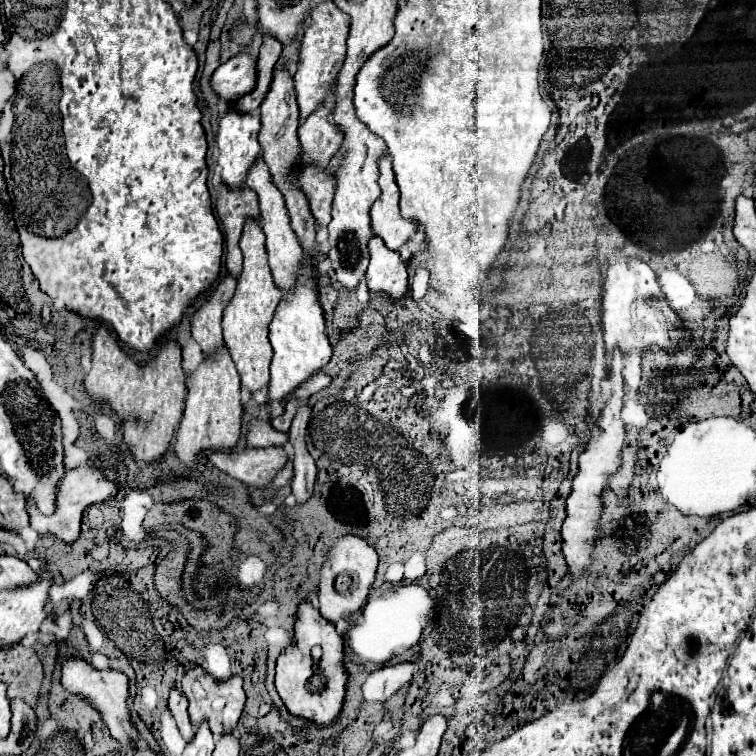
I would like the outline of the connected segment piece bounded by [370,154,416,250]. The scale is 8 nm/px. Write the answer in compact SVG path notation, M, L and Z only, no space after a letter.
M388 154L378 160L378 186L382 190L380 198L372 204L370 220L372 220L372 232L384 240L384 244L390 250L398 250L416 230L416 224L400 216L398 198L400 190L394 180L392 164Z

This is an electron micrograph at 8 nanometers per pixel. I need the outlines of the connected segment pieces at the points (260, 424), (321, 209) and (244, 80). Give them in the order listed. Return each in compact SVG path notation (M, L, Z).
M252 418L252 420L248 422L246 444L252 446L252 448L282 446L286 440L288 440L288 434L274 430L266 418Z
M308 168L300 172L298 176L298 186L304 190L312 216L316 218L318 224L328 226L330 222L330 206L332 206L332 196L334 196L334 186L332 186L332 174L328 170L316 170Z
M238 52L212 76L212 88L222 100L238 100L250 94L256 86L256 58L246 52Z

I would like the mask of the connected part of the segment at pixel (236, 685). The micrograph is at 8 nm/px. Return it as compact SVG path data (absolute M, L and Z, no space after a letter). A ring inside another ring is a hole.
M194 666L184 674L180 688L190 702L188 714L190 714L190 720L194 726L200 726L202 720L208 720L214 736L220 736L224 732L232 732L236 728L240 714L242 714L242 708L244 708L244 702L246 702L246 694L242 690L242 678L240 676L232 676L230 680L220 682L214 676L210 676L204 668Z

